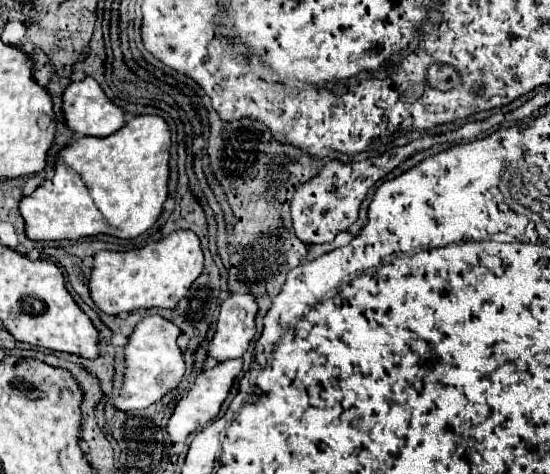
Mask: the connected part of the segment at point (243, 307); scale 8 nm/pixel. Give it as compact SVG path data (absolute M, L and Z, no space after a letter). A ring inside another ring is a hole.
M236 293L222 303L208 355L218 361L242 357L256 333L258 301L252 293Z

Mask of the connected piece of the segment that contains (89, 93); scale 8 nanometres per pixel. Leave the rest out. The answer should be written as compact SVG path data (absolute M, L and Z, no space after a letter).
M86 77L82 81L76 81L76 83L70 83L62 95L64 99L64 117L66 117L66 125L76 131L76 133L82 133L82 135L92 135L92 137L108 137L112 133L116 133L118 129L124 127L124 111L122 107L118 107L116 103L112 103L104 89L98 85L96 79L92 77Z

